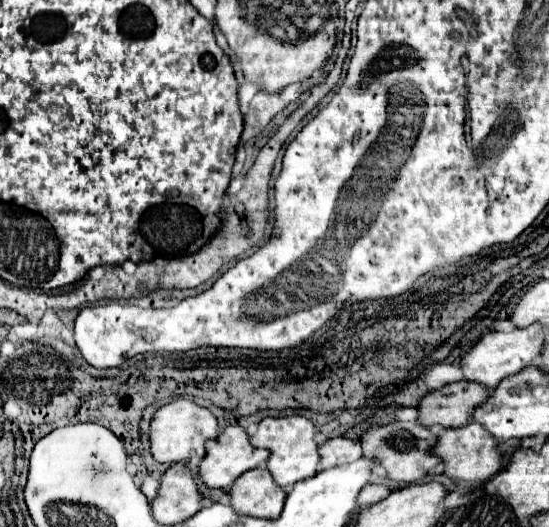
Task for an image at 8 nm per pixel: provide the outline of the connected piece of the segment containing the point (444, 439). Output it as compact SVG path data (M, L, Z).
M474 421L458 429L440 429L432 453L442 459L444 473L454 481L486 483L492 475L496 475L496 471L502 469L502 455L496 451L494 437Z

